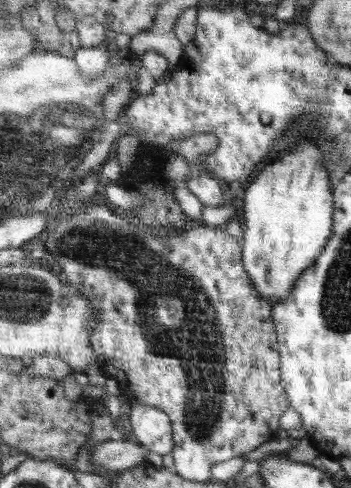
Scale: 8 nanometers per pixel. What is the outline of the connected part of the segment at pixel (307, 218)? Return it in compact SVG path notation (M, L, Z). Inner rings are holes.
M299 141L287 155L279 155L277 161L267 165L245 189L243 199L243 221L245 221L245 233L243 233L243 245L241 245L241 257L243 267L257 291L257 297L267 303L267 307L273 309L279 301L285 301L285 297L291 297L293 285L297 279L305 273L305 269L311 269L319 255L323 253L325 245L329 243L329 237L333 235L333 213L331 213L331 197L329 183L325 169L321 167L321 151L315 147L315 143Z

